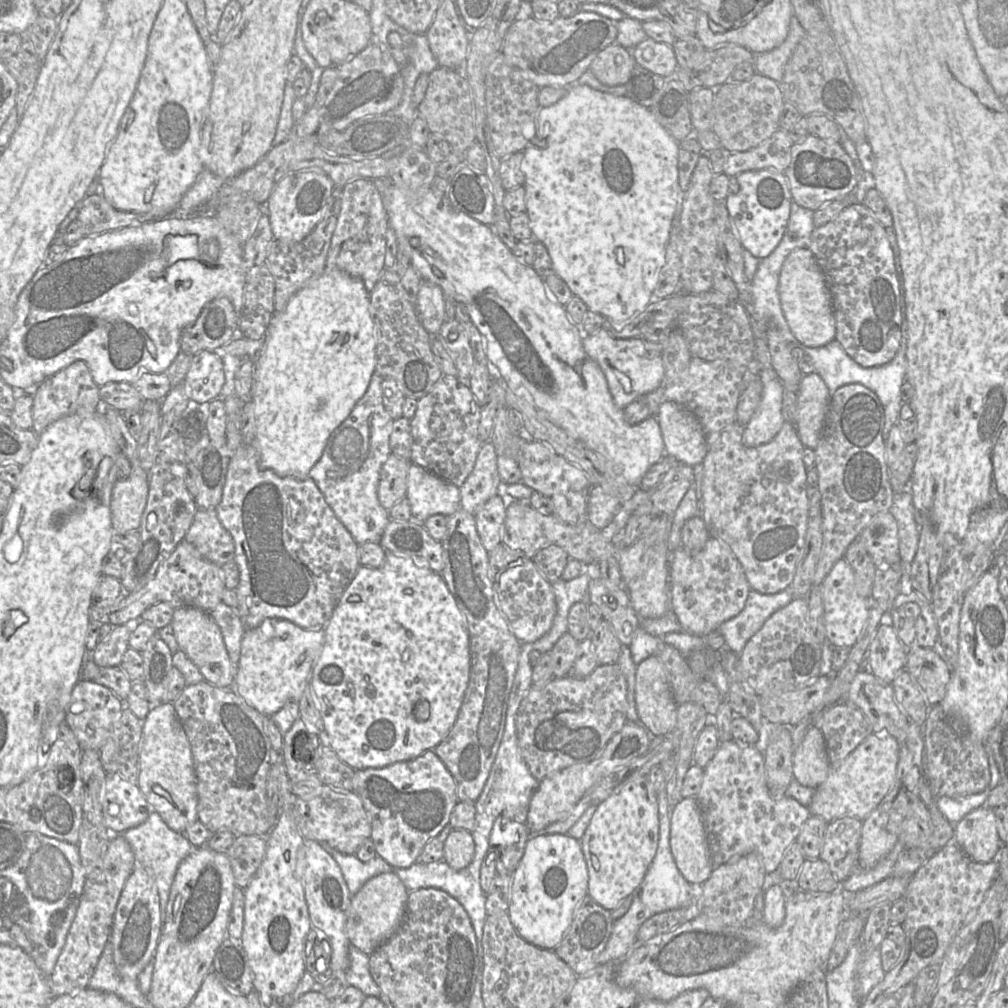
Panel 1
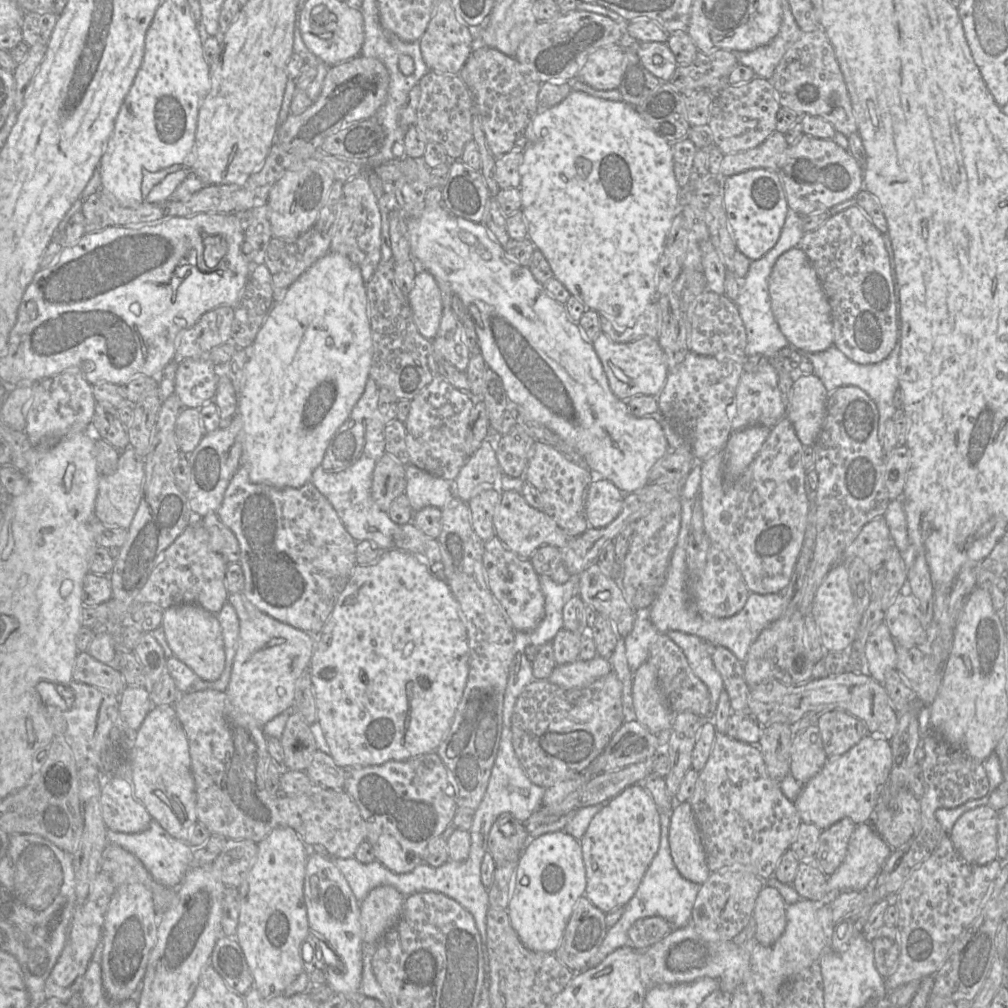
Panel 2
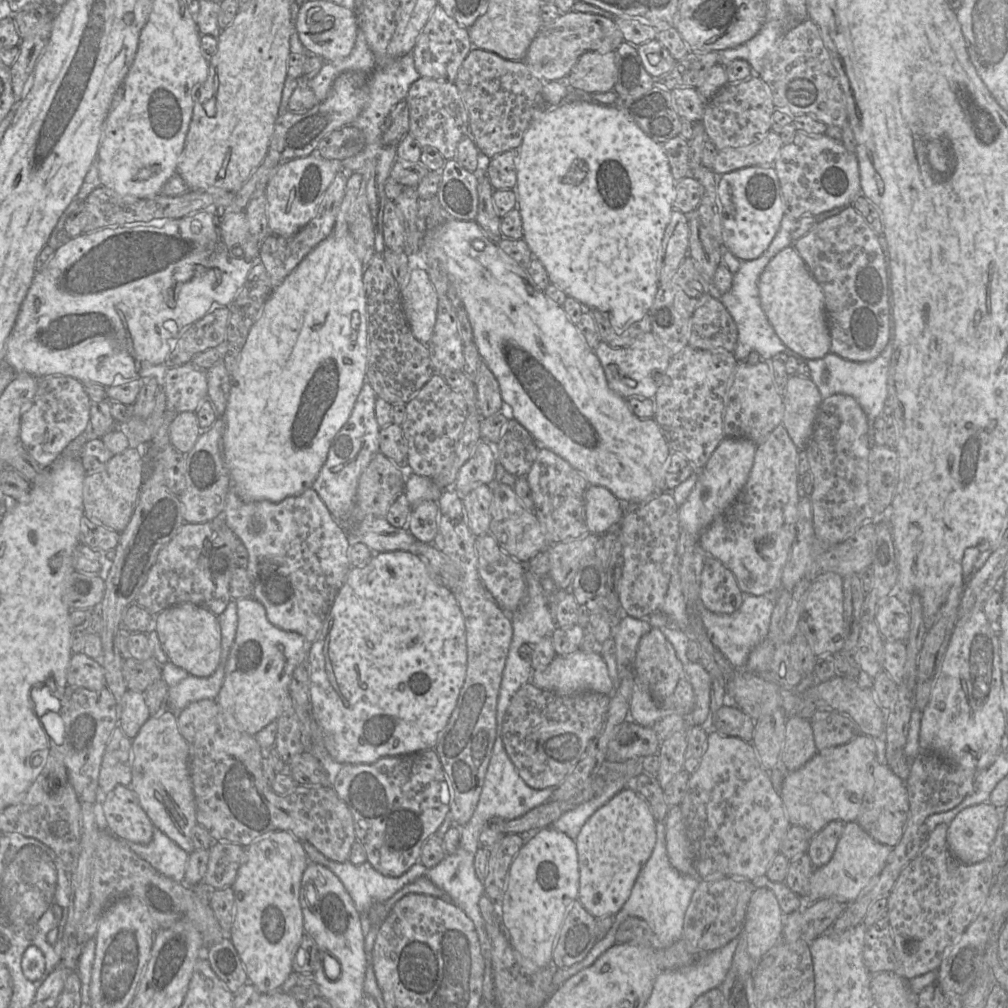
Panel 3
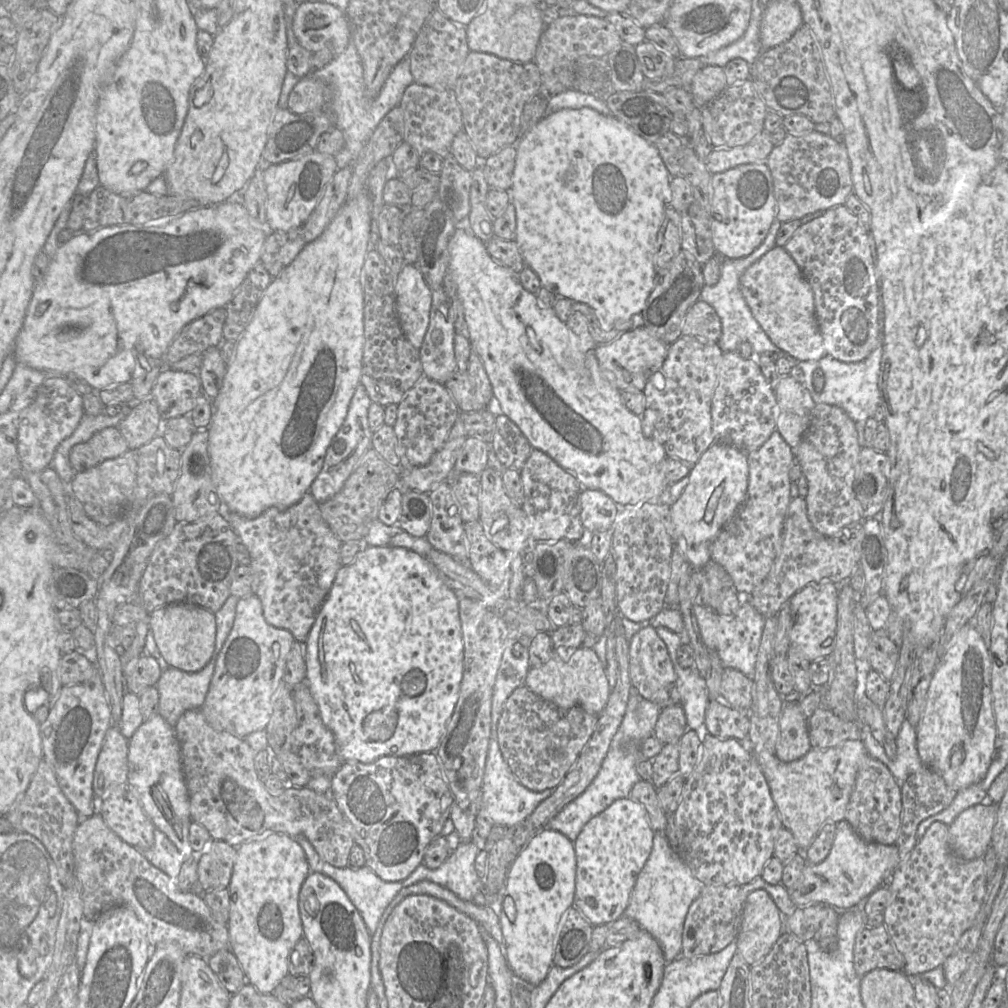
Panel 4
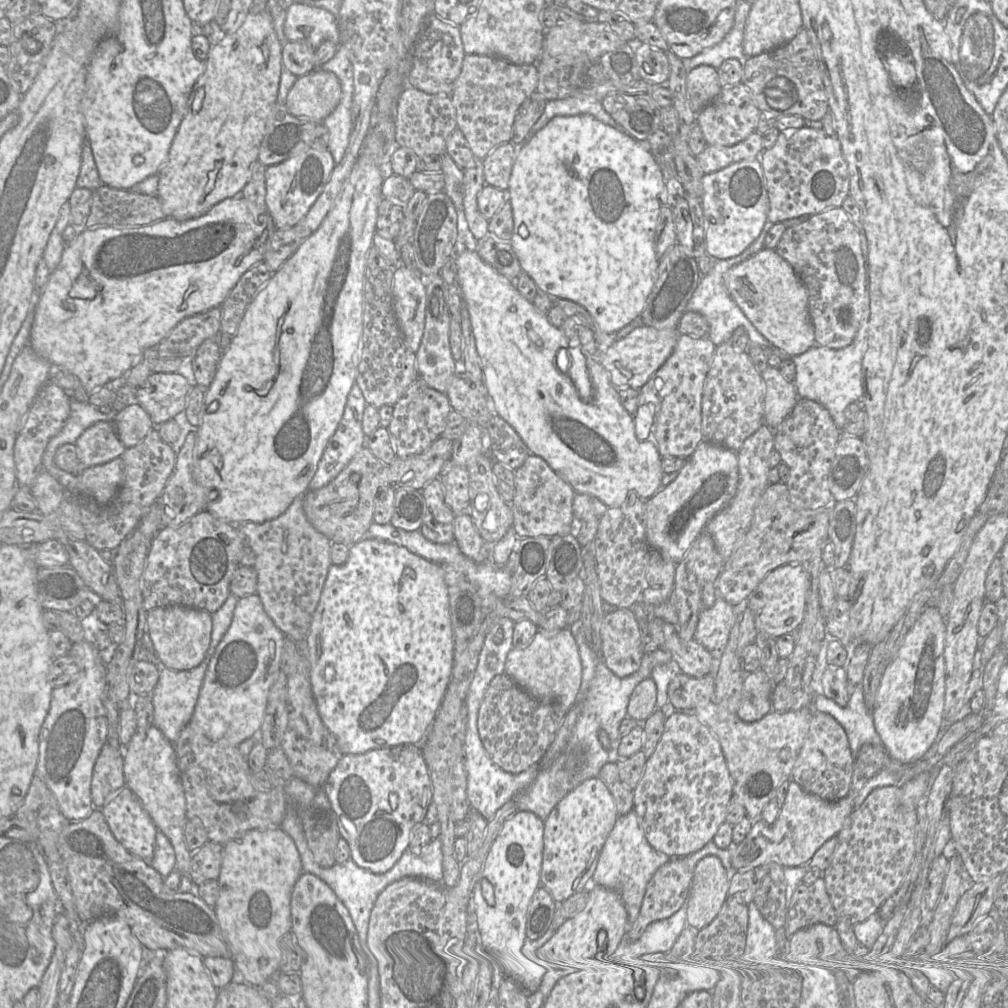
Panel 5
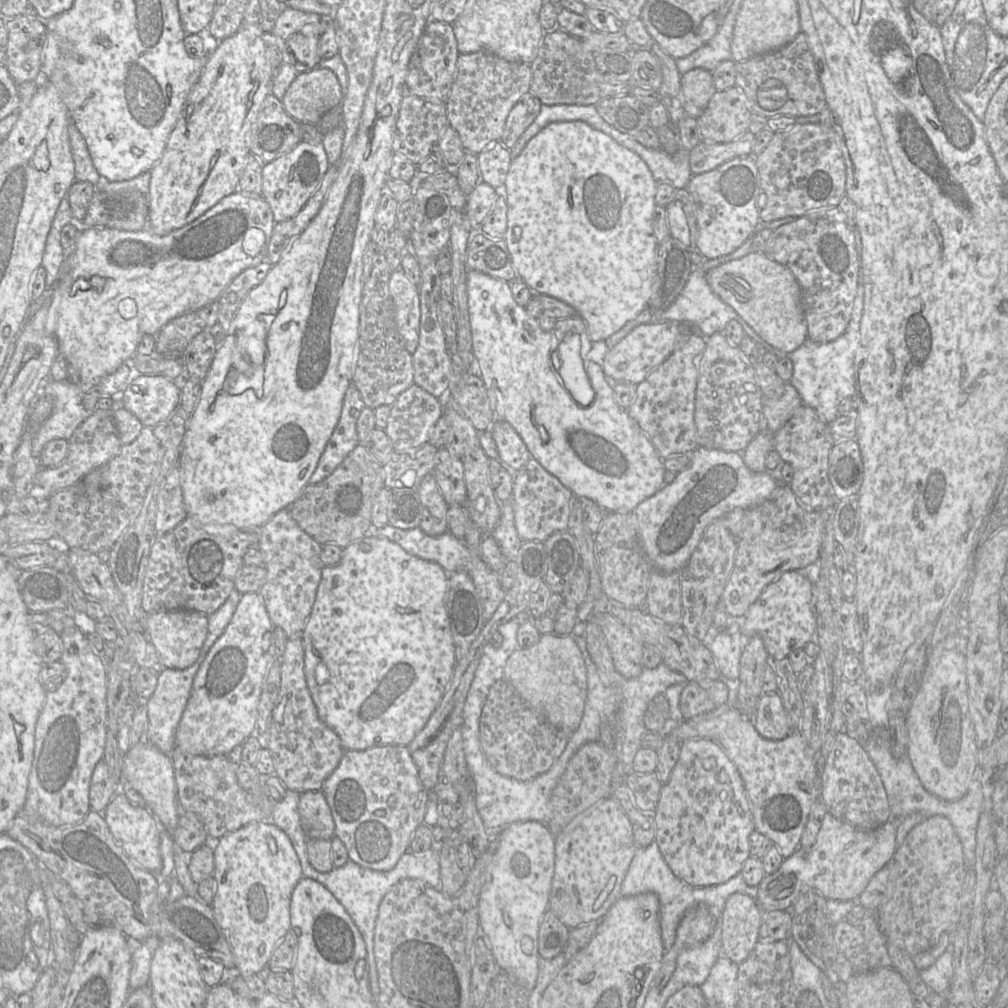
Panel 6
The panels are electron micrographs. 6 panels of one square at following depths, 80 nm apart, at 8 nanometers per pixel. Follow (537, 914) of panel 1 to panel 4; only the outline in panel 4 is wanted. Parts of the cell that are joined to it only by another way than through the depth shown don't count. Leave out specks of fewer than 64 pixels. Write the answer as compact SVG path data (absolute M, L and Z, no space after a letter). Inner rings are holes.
M548 827L531 836L512 863L505 885L497 893L505 895L502 906L489 902L499 918L506 946L506 962L512 973L533 987L541 984L553 964L554 939L565 912L573 905L576 878L576 854L573 841Z

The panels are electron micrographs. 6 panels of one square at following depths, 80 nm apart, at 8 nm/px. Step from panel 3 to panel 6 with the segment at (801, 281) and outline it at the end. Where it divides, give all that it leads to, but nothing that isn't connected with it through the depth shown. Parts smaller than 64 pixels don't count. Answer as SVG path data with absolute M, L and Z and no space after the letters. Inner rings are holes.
M750 252L709 270L706 280L712 291L730 305L768 344L786 354L808 339L802 308L802 290L792 271L764 252Z

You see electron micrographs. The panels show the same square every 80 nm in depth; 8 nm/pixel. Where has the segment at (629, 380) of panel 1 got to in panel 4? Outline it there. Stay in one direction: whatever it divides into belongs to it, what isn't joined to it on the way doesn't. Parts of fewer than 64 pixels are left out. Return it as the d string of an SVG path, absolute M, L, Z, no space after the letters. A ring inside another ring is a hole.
M642 324L610 344L598 344L594 353L602 372L618 390L621 392L643 392L650 376L661 370L668 350L669 345Z

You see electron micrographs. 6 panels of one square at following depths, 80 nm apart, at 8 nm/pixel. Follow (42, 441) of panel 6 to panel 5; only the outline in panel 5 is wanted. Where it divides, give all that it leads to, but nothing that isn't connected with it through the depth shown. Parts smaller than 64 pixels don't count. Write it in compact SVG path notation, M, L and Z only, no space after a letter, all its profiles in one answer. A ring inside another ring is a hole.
M72 398L70 401L70 414L69 417L63 426L63 428L59 431L58 434L56 434L54 437L52 437L47 444L47 447L43 454L43 471L49 472L55 479L57 479L60 484L64 487L66 490L66 484L68 483L70 479L70 475L77 475L77 474L71 474L66 471L61 470L58 468L54 462L54 457L57 449L63 445L63 444L75 444L76 440L79 438L79 436L91 425L98 421L107 421L107 422L113 422L115 419L115 416L118 412L112 411L108 414L105 414L100 411L99 408L90 405L89 403L82 403L78 401L75 398Z

